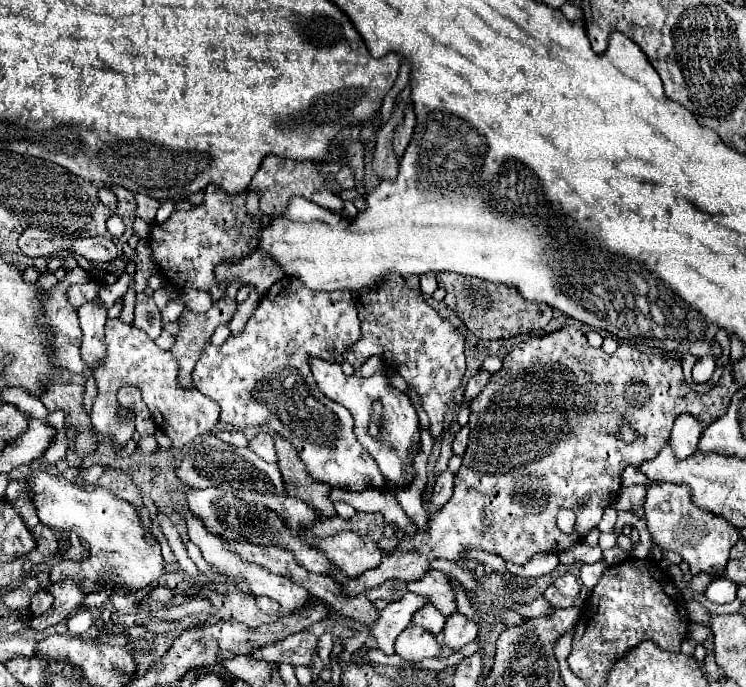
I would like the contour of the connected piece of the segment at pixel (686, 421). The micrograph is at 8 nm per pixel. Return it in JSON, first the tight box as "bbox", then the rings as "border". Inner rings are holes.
{"bbox":[670,415,704,459],"border":[[[680,415],[674,421],[672,433],[670,433],[670,445],[674,449],[674,455],[680,459],[690,457],[698,449],[702,431],[704,427],[700,419],[694,419],[694,415]]]}

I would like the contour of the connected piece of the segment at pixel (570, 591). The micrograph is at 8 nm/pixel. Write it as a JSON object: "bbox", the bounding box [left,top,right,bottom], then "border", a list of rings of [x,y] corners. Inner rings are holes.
{"bbox":[554,575,580,599],"border":[[[564,575],[564,577],[556,579],[556,583],[554,583],[554,585],[562,591],[562,595],[578,599],[578,593],[580,593],[580,583],[578,583],[578,579],[576,579],[574,575]]]}

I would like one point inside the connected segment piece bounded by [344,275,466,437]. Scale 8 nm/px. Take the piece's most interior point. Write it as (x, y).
(398, 325)

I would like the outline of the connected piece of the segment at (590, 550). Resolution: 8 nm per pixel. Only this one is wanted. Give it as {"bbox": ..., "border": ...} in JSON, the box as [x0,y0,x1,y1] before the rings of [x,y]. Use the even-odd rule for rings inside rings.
{"bbox":[560,541,602,563],"border":[[[586,541],[574,545],[572,549],[560,553],[560,561],[580,561],[580,563],[594,563],[602,561],[602,549],[600,547],[590,547]]]}

